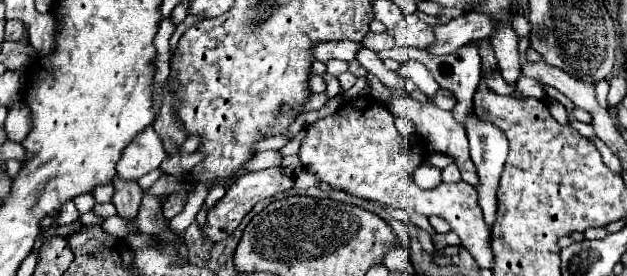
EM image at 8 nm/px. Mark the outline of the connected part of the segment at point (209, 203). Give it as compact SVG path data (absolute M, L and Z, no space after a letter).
M213 186L213 188L209 190L205 202L203 202L203 208L205 208L205 210L213 208L213 204L217 204L223 196L225 196L225 186Z

